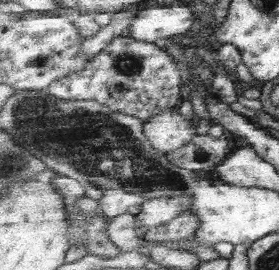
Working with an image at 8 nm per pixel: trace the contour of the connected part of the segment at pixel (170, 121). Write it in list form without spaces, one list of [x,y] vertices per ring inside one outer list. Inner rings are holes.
[[[178,108],[170,112],[161,112],[145,121],[144,132],[149,141],[159,151],[175,152],[189,145],[203,131],[184,118]]]

